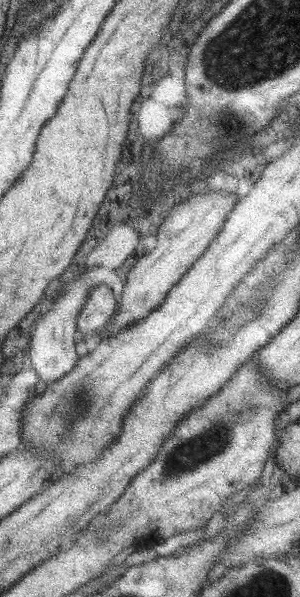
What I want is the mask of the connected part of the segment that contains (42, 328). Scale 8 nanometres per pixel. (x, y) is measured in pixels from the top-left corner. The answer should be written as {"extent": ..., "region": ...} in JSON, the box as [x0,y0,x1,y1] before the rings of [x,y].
{"extent":[29,280,93,386],"region":[[[81,280],[67,282],[65,290],[51,305],[47,304],[36,323],[31,329],[32,337],[29,342],[29,357],[32,368],[39,378],[49,386],[57,382],[63,376],[70,373],[79,362],[80,356],[76,349],[76,343],[80,339],[78,332],[78,320],[85,303],[89,300],[93,286],[81,284]]]}

